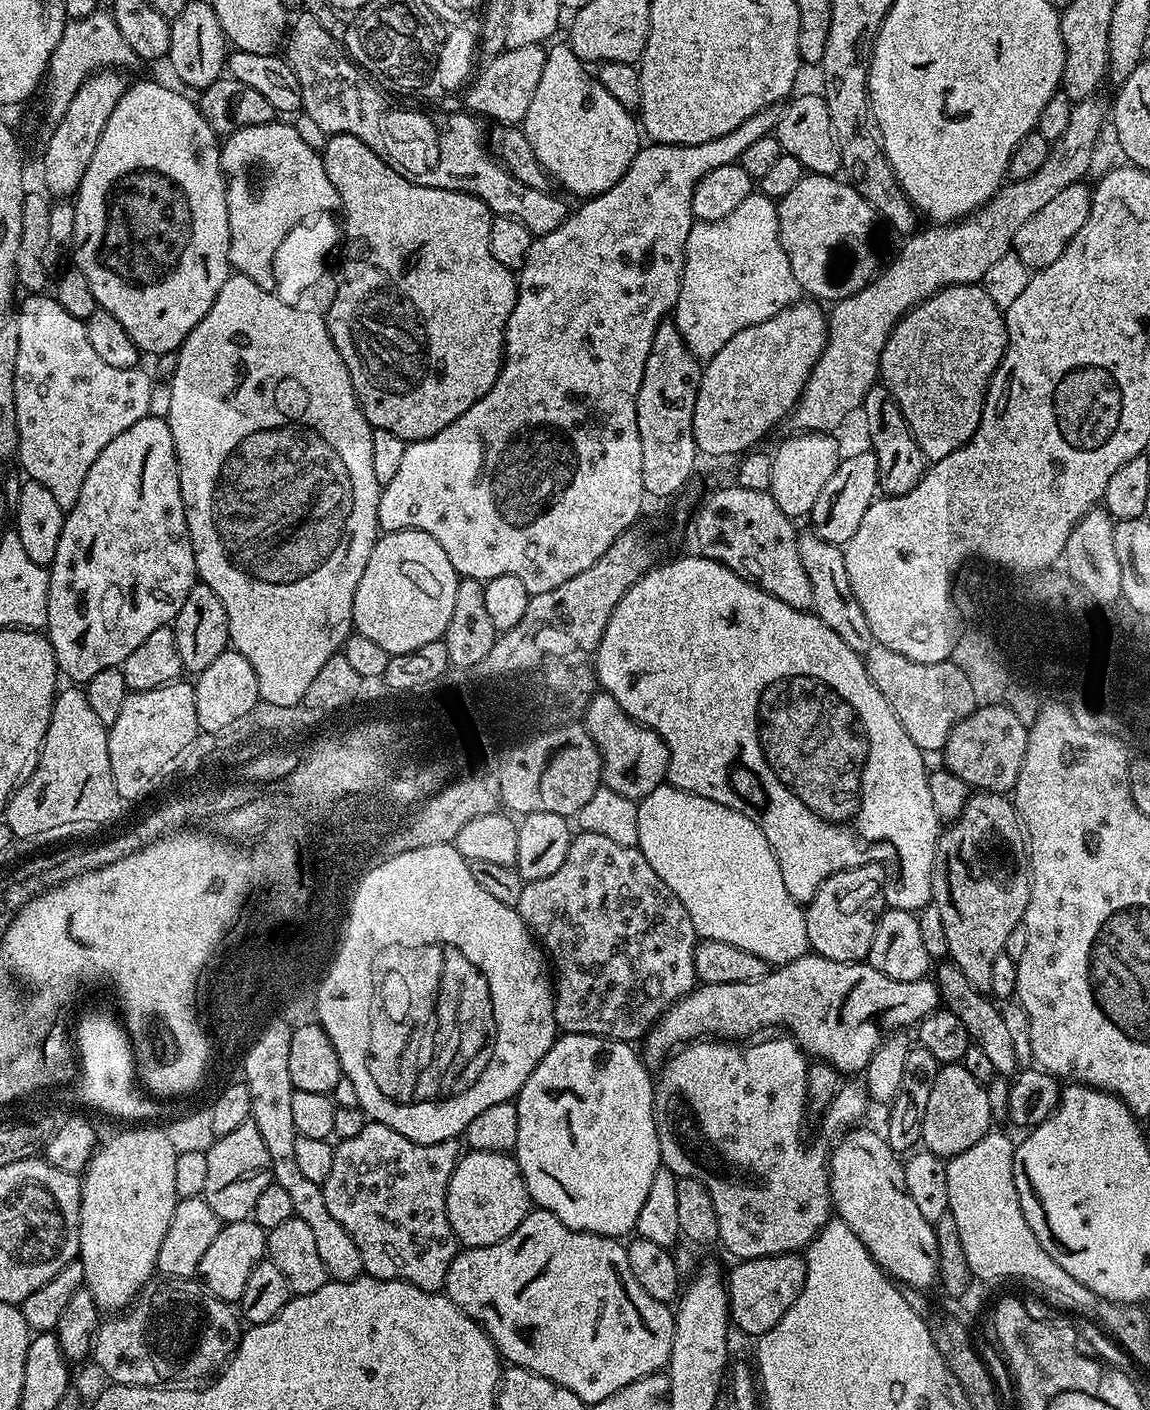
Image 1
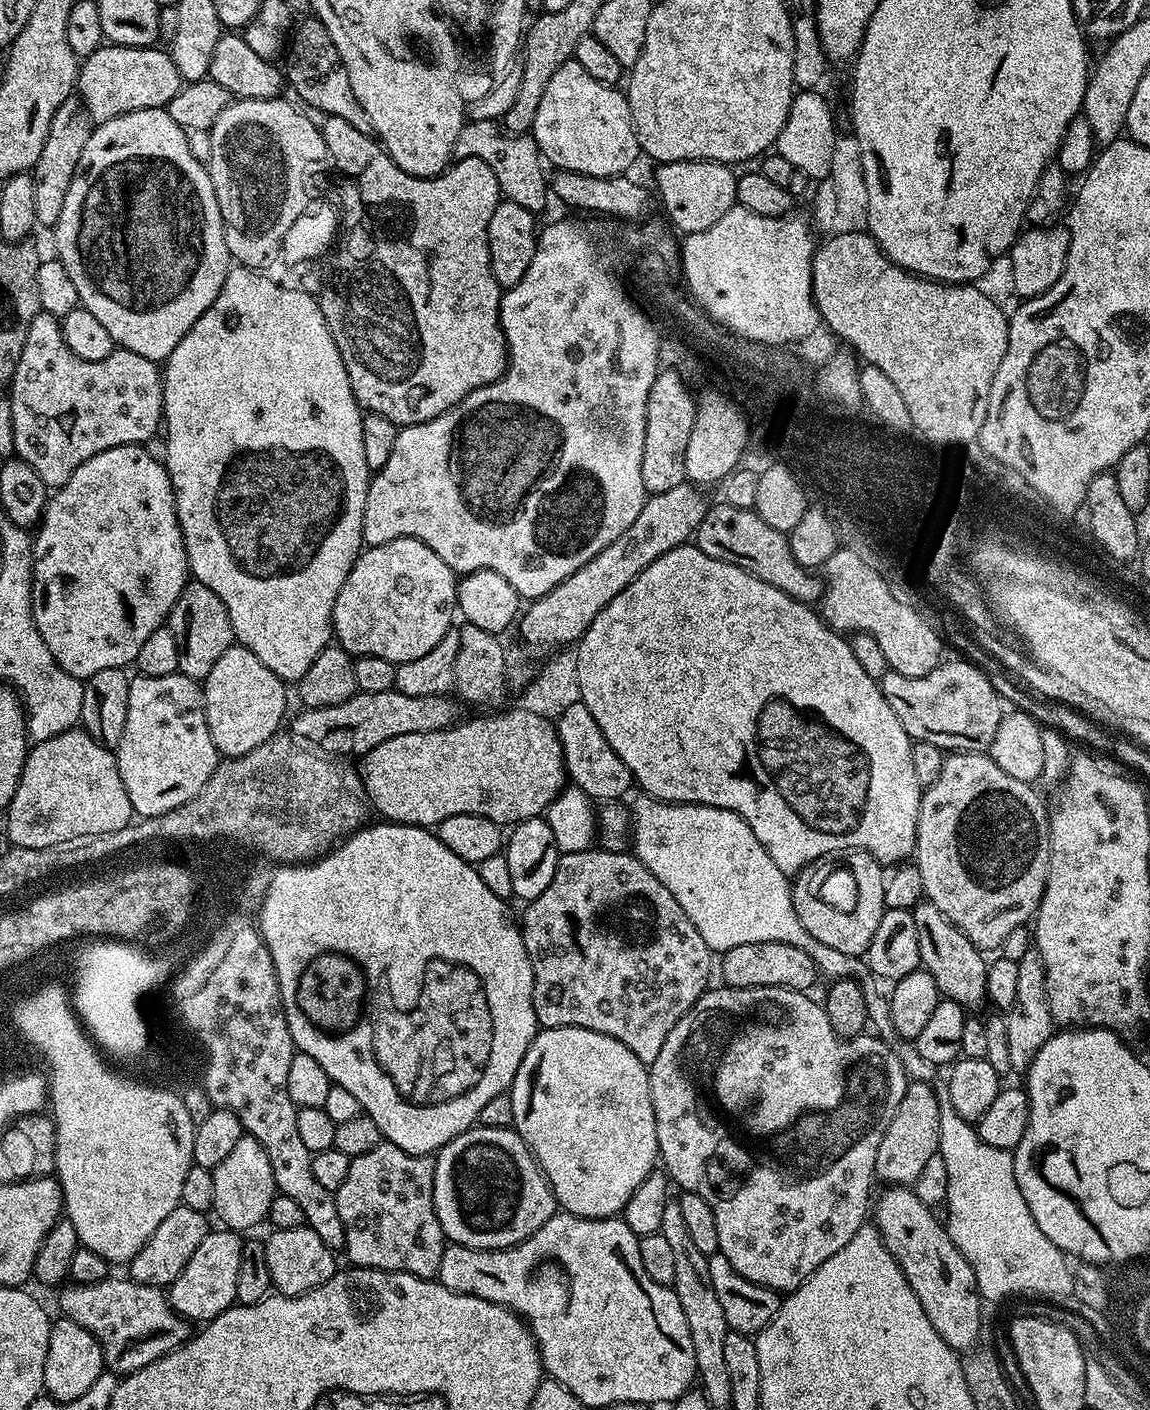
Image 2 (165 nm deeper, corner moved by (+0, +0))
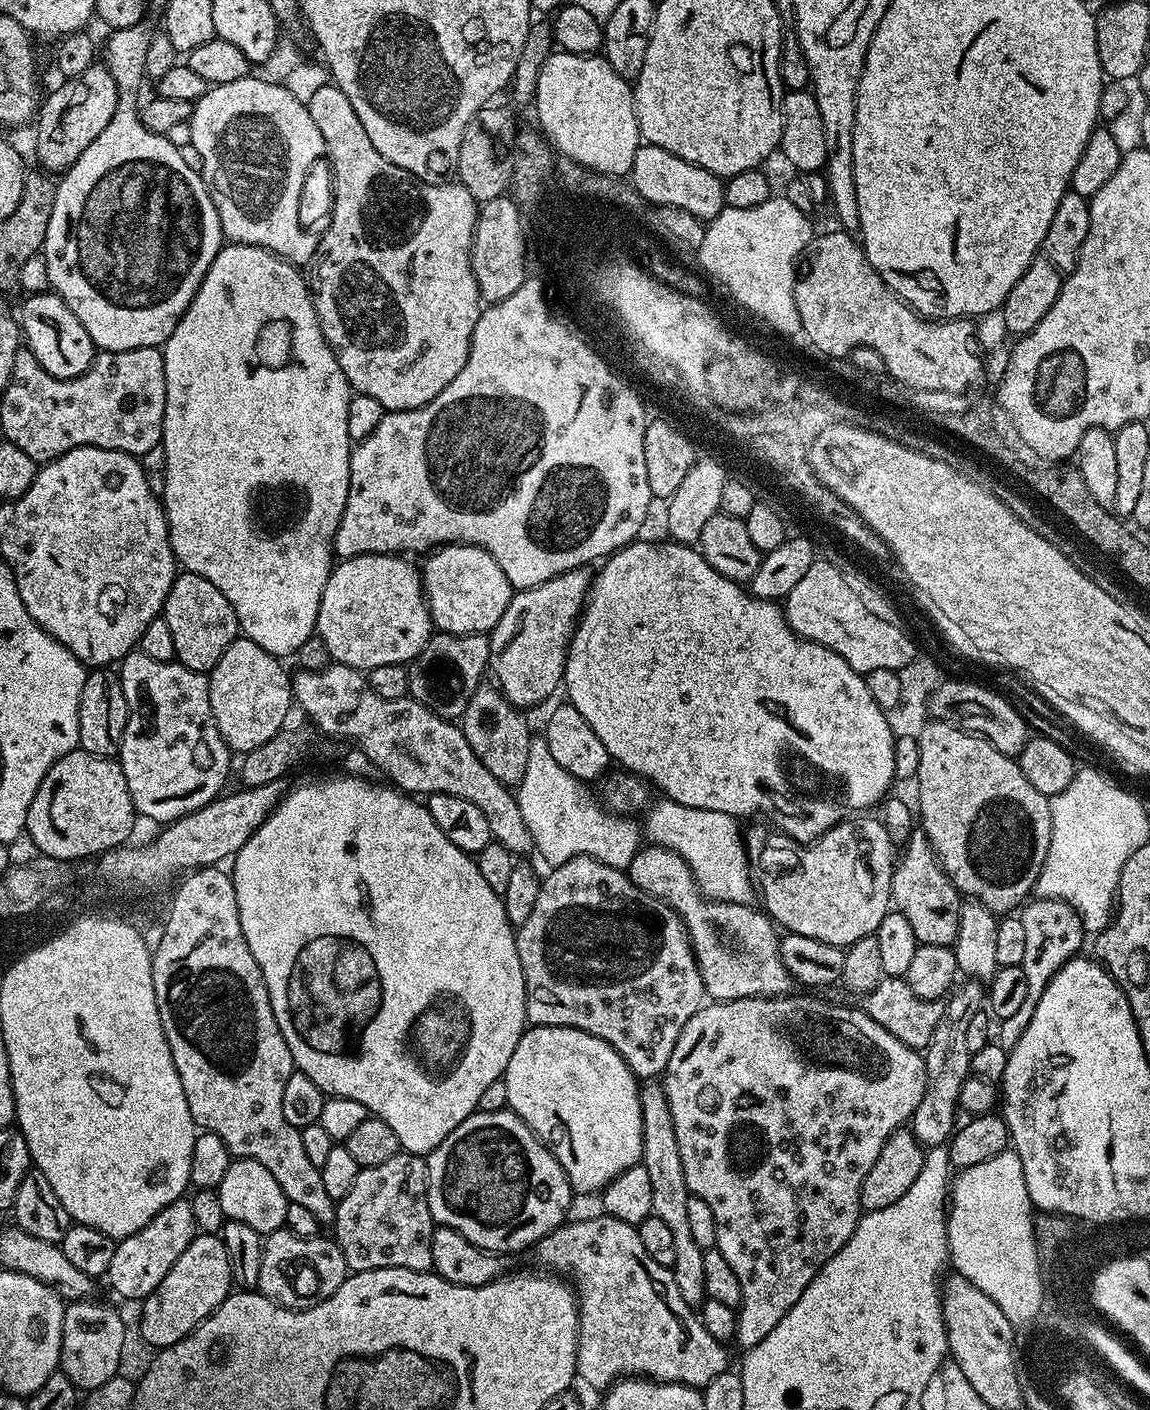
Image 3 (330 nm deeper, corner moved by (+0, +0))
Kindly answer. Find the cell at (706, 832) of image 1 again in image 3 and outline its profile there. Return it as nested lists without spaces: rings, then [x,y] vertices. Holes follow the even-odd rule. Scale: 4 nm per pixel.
[[[667,798],[660,800],[645,815],[644,834],[647,841],[655,847],[678,853],[690,866],[696,886],[705,899],[749,905],[755,899],[756,890],[751,880],[739,821],[722,811],[686,807]]]

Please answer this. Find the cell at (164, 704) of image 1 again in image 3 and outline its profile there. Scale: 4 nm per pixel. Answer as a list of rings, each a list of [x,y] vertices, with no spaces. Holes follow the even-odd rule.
[[[133,650],[118,665],[122,694],[128,703],[128,721],[120,743],[119,762],[126,774],[126,786],[137,813],[148,820],[171,822],[206,806],[225,791],[228,767],[234,759],[214,722],[210,690],[205,673],[195,672],[178,662],[158,662],[145,652]]]

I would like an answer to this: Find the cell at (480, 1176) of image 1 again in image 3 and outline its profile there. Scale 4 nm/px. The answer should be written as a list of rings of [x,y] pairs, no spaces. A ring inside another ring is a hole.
[[[515,1112],[472,1113],[439,1144],[429,1152],[428,1161],[428,1205],[433,1221],[439,1227],[453,1228],[474,1246],[487,1252],[509,1254],[531,1249],[546,1234],[569,1219],[568,1207],[574,1193],[572,1183],[566,1178],[566,1170],[554,1158],[547,1146],[517,1118]]]

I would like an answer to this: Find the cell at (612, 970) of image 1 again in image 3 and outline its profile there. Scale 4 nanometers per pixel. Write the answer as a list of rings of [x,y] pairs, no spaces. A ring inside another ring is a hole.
[[[580,856],[570,858],[568,862],[553,867],[551,871],[541,879],[538,898],[534,901],[534,911],[526,922],[522,922],[515,929],[516,945],[518,946],[518,958],[522,962],[522,974],[526,986],[526,1014],[527,1023],[532,1026],[545,1028],[546,1026],[558,1026],[559,1028],[577,1028],[586,1034],[594,1034],[594,1038],[602,1038],[621,1058],[630,1066],[630,1070],[641,1081],[648,1082],[659,1077],[670,1062],[670,1054],[674,1054],[674,1042],[678,1042],[678,1034],[694,1018],[698,1009],[706,1003],[706,993],[702,974],[696,965],[696,955],[692,952],[692,943],[688,941],[688,931],[684,923],[677,916],[675,910],[656,900],[649,892],[644,892],[633,882],[627,871],[620,871],[614,866],[603,865],[594,857]]]

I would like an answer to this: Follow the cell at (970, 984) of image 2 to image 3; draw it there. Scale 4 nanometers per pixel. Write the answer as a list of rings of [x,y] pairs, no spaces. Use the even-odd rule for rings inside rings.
[[[913,831],[909,839],[902,845],[902,851],[904,853],[901,856],[899,853],[892,870],[892,904],[895,911],[906,914],[906,919],[910,921],[910,927],[914,929],[914,938],[919,944],[952,946],[959,928],[959,912],[962,905],[960,891],[952,885],[950,878],[942,870],[923,831]]]

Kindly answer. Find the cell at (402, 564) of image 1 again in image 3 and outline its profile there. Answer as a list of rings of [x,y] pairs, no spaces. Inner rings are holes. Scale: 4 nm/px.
[[[370,554],[340,560],[333,567],[322,590],[315,635],[325,643],[325,649],[335,663],[361,670],[408,664],[427,646],[429,638],[434,635],[432,615],[428,613],[428,602],[424,599],[421,569],[417,565],[415,568],[408,560],[411,559],[400,554]]]

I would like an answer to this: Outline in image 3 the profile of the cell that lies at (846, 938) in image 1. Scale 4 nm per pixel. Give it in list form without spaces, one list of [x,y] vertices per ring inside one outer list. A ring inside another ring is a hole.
[[[875,815],[841,819],[810,844],[799,844],[784,832],[763,827],[747,829],[744,847],[763,911],[785,933],[849,946],[878,930],[892,904],[894,845]]]

